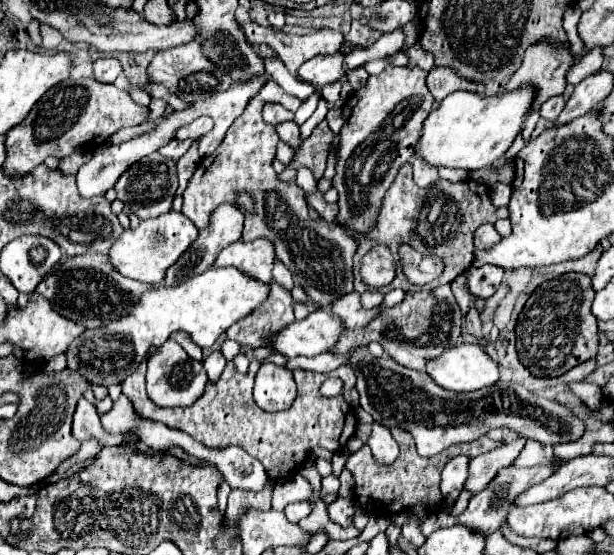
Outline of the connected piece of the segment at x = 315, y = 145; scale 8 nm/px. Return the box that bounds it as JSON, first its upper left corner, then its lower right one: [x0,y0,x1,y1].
[288,121,334,181]

